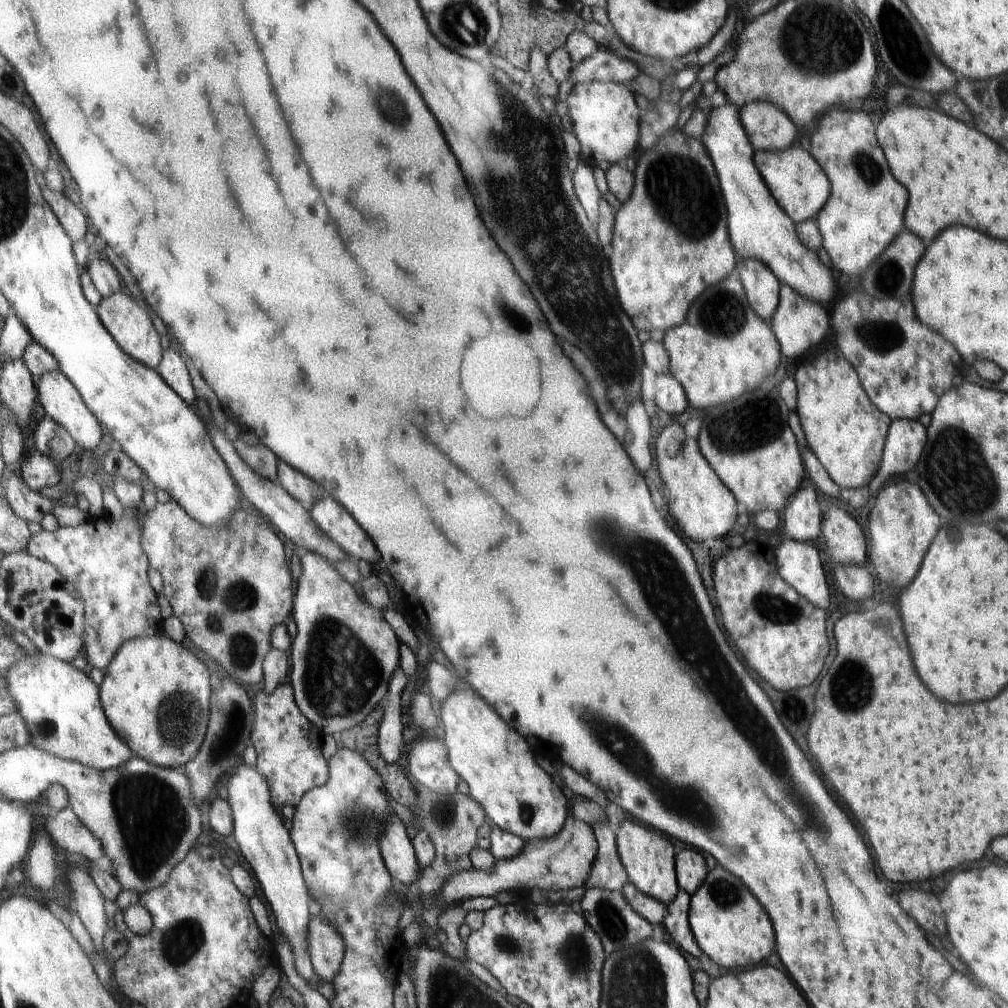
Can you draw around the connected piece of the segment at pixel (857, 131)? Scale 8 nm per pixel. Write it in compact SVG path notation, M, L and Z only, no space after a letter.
M847 108L830 109L821 118L820 124L810 136L811 147L809 153L829 175L829 181L834 182L834 198L829 198L821 214L814 218L821 227L822 238L833 266L848 276L861 276L866 273L874 260L884 253L884 250L896 240L904 226L905 210L908 208L908 190L894 176L889 162L884 156L882 147L876 140L877 130L874 122L862 111L850 111Z

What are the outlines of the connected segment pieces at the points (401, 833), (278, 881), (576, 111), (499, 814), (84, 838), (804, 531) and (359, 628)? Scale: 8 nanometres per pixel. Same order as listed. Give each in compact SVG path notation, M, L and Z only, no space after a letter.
M396 814L386 822L386 832L381 838L381 854L395 885L404 885L412 889L418 878L417 853L406 836L402 822L396 824Z
M240 764L227 779L228 796L233 816L233 836L235 844L252 867L256 880L260 882L262 892L276 918L276 924L294 948L295 969L309 982L314 976L313 963L309 954L308 930L310 926L310 894L304 886L299 854L288 830L284 828L280 816L274 810L272 791L265 775L255 766Z
M625 83L574 85L567 102L567 115L571 118L574 136L581 146L582 161L590 166L597 166L602 161L614 164L634 150L638 140L638 106Z
M460 679L456 688L441 703L439 710L444 724L444 740L448 750L449 762L460 775L461 780L468 784L469 795L475 799L488 815L506 832L519 836L524 842L556 836L562 830L568 816L568 802L554 780L534 762L530 746L526 738L522 738L505 719L488 704L481 695Z
M72 805L56 817L48 816L46 826L61 850L82 856L82 860L95 861L107 855L104 843L86 826Z
M802 487L784 510L784 530L790 538L805 543L814 542L824 529L822 512L812 488Z
M310 551L299 559L301 562L301 575L297 580L298 590L296 604L294 605L294 618L292 619L297 624L297 635L291 644L292 670L289 673L288 680L293 686L297 705L301 713L305 715L314 726L317 726L320 732L337 736L337 734L343 730L348 730L356 726L356 724L360 724L364 718L378 706L378 702L384 698L384 694L386 694L386 690L388 690L388 682L390 682L394 670L398 668L398 662L401 662L401 650L398 650L398 637L392 632L392 628L388 626L388 622L382 618L380 609L376 610L376 608L372 608L372 604L366 604L366 602L362 600L358 588L346 582L340 573L336 571L333 564L322 555Z

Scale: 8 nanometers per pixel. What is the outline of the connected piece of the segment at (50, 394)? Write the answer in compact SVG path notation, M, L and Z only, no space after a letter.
M61 370L45 374L38 382L39 400L45 409L46 414L56 419L62 426L65 426L76 440L77 444L84 450L94 450L100 446L104 428L101 420L90 410L89 404L85 401L78 387Z

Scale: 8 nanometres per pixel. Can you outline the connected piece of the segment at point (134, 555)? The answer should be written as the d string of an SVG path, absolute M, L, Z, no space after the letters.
M126 511L120 521L113 520L110 516L90 516L90 520L79 527L60 526L57 531L41 529L39 533L33 534L28 548L35 557L41 558L42 560L49 560L52 564L55 564L72 582L74 582L78 592L82 594L83 601L86 601L85 656L88 658L90 666L100 668L103 672L106 672L110 668L110 665L113 664L113 660L117 657L117 652L120 650L121 646L125 644L125 642L132 641L133 639L140 637L150 637L151 635L156 635L156 632L160 630L160 620L162 620L162 614L160 614L160 606L158 606L158 595L152 586L150 586L150 559L142 546L144 531L141 529L141 518L142 516L136 511Z

